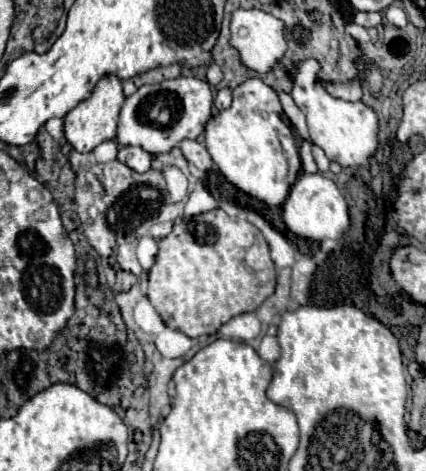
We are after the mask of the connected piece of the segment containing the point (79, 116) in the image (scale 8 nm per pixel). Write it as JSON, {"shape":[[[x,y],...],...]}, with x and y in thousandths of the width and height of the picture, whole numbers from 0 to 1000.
{"shape":[[[249,161],[230,174],[221,187],[216,204],[192,212],[174,234],[164,234],[150,251],[150,289],[160,306],[169,306],[174,318],[183,323],[216,323],[230,306],[249,297],[272,293],[272,259],[277,259],[277,238],[282,225],[291,221],[291,200],[286,200],[286,174],[272,161]]]}

